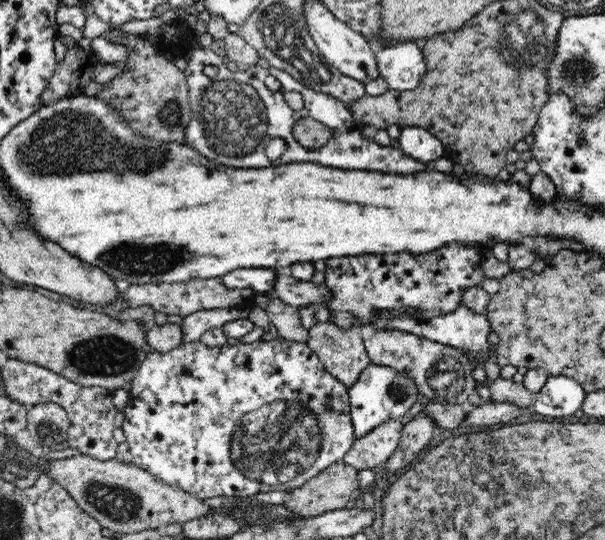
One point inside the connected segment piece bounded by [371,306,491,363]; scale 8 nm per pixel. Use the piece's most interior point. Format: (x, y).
(465, 330)

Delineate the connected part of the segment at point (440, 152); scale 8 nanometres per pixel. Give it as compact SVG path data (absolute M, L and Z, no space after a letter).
M412 126L401 129L401 134L398 137L399 147L412 159L424 163L433 163L445 154L440 139L434 137L424 128Z

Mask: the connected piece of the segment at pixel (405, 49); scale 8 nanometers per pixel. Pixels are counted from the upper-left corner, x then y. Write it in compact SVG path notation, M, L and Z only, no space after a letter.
M413 41L375 48L375 57L379 72L388 82L389 89L396 91L416 89L427 73L423 49L418 48Z

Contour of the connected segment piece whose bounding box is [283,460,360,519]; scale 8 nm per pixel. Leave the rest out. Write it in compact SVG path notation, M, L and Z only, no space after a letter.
M343 460L331 464L313 479L288 492L283 504L306 519L346 508L352 492L360 486L357 474L358 469Z

